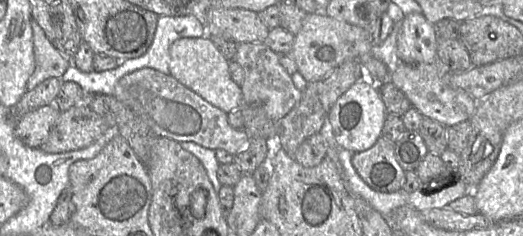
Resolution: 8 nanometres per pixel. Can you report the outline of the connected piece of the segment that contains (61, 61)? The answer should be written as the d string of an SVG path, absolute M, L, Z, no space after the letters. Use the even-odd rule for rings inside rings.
M32 18L35 70L29 78L26 89L33 90L49 78L61 79L72 63L47 38L41 26Z

